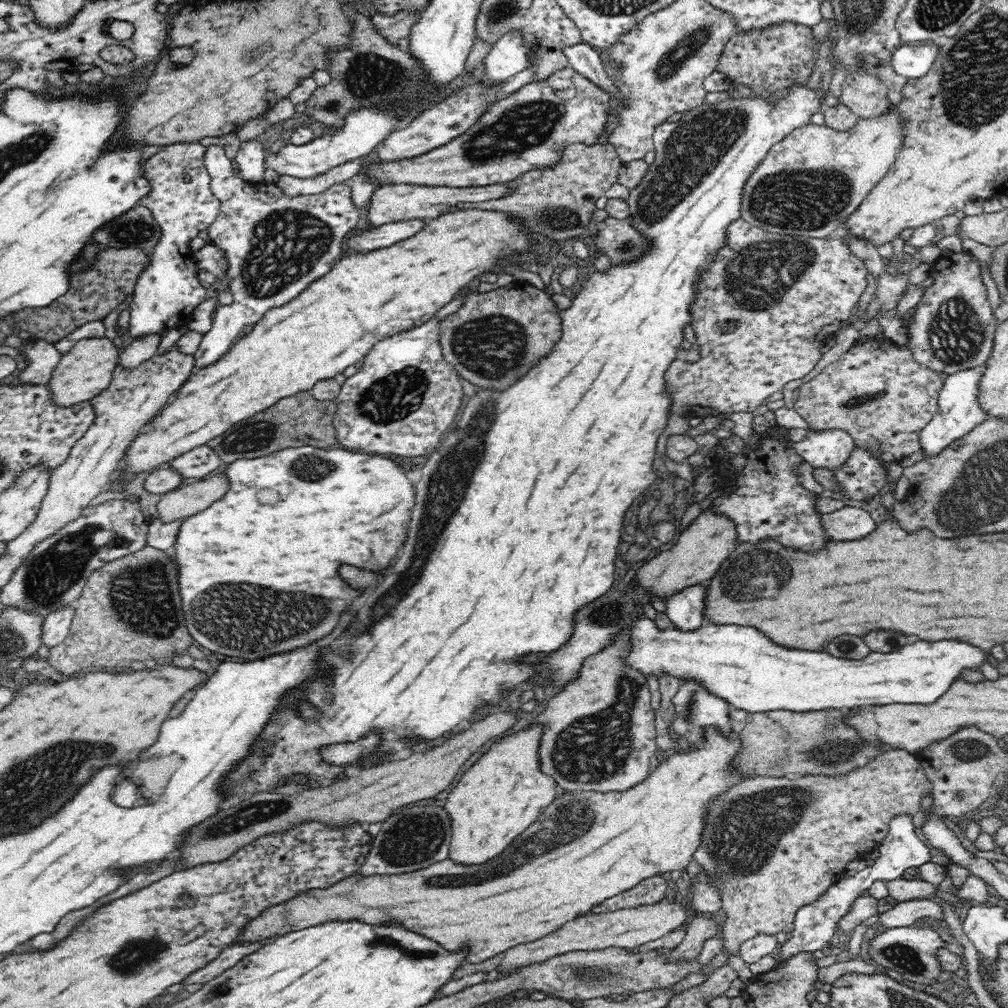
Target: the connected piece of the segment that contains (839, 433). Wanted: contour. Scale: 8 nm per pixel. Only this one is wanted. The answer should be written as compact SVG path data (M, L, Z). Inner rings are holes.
M810 429L806 439L795 442L793 449L812 467L834 470L841 467L855 447L844 429Z

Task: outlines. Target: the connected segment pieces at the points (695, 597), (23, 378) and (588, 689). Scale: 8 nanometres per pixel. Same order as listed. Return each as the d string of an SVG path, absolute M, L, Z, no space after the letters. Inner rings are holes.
M696 583L676 591L665 600L666 611L674 627L680 630L694 630L704 624L708 583Z
M30 339L23 348L27 366L14 377L14 385L42 385L47 388L52 371L59 363L62 354L54 343Z
M622 630L614 638L608 648L584 661L578 678L564 685L531 723L544 725L540 736L540 769L557 782L560 791L623 791L650 776L650 758L658 748L654 738L655 710L652 709L648 682L644 674L635 668L632 670L631 666L624 666L625 656L630 650L627 632Z

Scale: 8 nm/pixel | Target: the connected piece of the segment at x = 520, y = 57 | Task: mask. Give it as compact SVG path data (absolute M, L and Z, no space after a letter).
M519 30L504 34L483 58L483 67L474 76L485 86L501 84L528 66L529 48L523 42Z

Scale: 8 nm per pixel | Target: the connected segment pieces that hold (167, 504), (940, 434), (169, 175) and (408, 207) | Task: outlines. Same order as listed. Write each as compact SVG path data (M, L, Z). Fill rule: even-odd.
M218 470L206 478L186 482L182 488L164 493L157 503L158 519L168 524L204 510L229 490L229 480L225 476Z
M985 365L957 370L949 374L943 381L940 396L938 396L938 410L920 433L920 448L926 457L938 454L989 417L988 413L979 405L978 384L984 371Z
M174 143L143 162L143 176L148 181L149 191L139 200L139 204L151 210L157 226L161 230L160 240L149 251L149 263L142 271L130 302L130 335L138 340L144 336L163 338L169 330L186 326L192 319L196 306L206 301L212 292L204 289L198 278L199 267L190 249L190 240L198 236L200 230L207 229L220 212L220 201L212 194L209 184L210 173L205 165L206 147L200 143ZM184 176L189 179L184 180Z
M505 183L493 184L488 186L458 187L448 186L424 186L411 184L382 185L376 189L371 196L371 204L367 215L367 221L374 228L398 221L408 219L431 220L439 217L450 209L452 212L459 202L473 203L484 202L492 199L502 198L511 191Z

